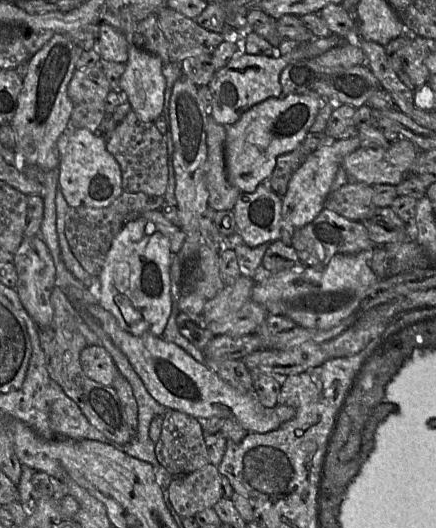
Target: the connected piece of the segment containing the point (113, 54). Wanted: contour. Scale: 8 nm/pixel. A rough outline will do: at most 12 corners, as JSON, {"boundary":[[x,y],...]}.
{"boundary":[[101,25],[96,51],[103,61],[126,64],[130,37]]}

